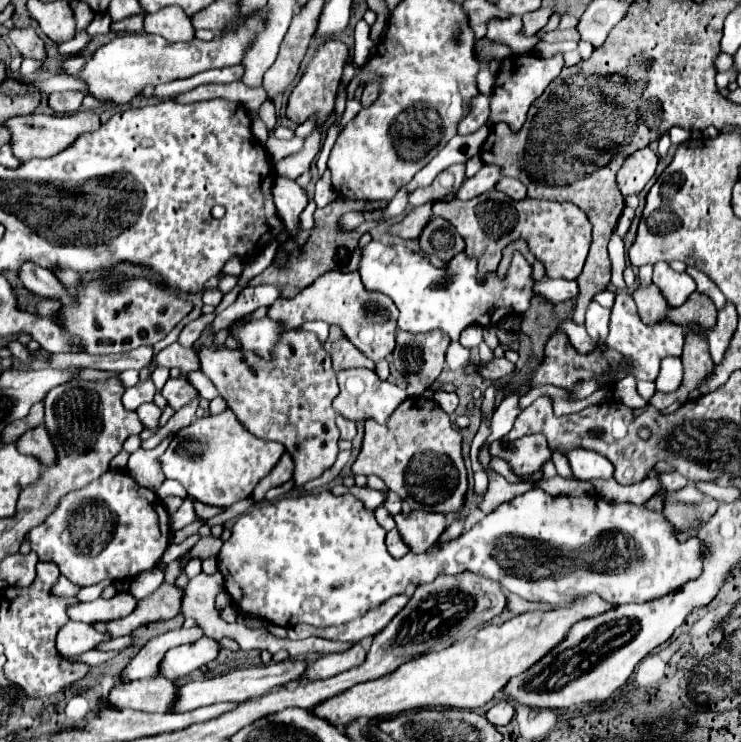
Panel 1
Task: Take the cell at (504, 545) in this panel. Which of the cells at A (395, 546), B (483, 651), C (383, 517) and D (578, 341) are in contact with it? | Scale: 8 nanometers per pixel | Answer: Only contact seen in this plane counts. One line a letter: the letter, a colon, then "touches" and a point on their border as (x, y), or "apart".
A: touches (389, 552)
B: touches (579, 597)
C: touches (379, 523)
D: apart

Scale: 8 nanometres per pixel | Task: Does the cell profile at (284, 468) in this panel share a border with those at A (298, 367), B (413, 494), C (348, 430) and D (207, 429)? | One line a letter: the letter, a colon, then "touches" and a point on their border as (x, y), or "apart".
A: touches (293, 462)
B: apart
C: apart
D: touches (266, 473)

